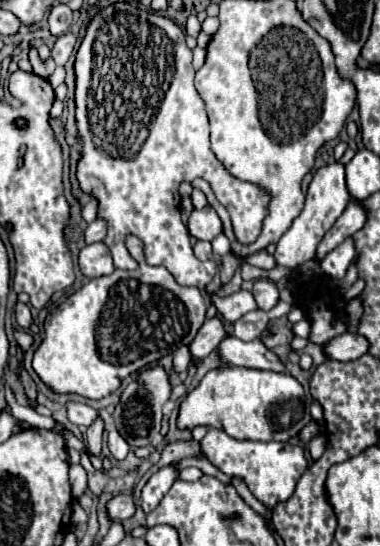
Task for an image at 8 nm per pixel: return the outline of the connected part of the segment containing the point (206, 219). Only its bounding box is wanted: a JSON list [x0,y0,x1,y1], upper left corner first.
[187,206,223,240]

